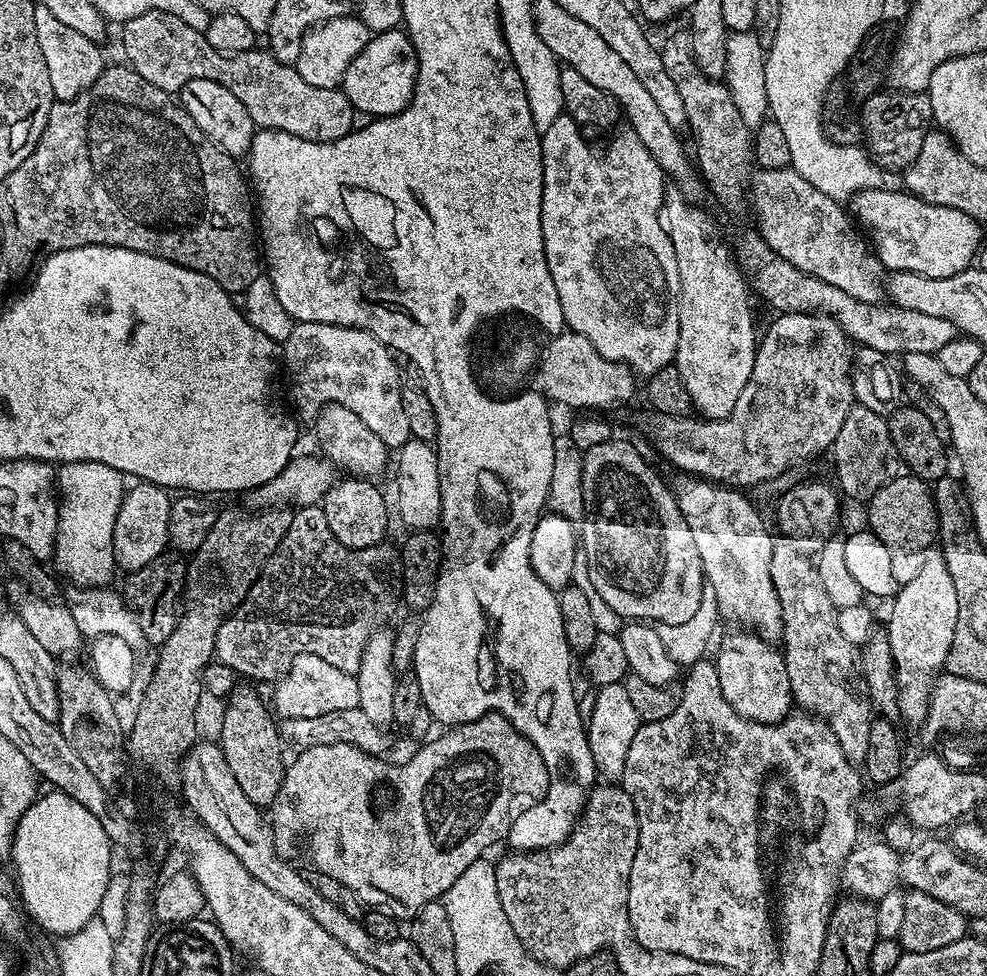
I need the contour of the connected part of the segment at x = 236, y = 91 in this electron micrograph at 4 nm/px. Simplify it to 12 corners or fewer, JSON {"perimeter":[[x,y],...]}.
{"perimeter":[[165,12],[123,21],[123,59],[176,94],[210,78],[257,129],[319,144],[352,131],[343,90],[267,50],[224,56]]}

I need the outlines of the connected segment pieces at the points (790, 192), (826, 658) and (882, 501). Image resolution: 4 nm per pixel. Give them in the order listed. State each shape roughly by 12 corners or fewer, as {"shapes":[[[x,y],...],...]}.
{"shapes":[[[790,166],[750,184],[759,238],[850,298],[882,265],[851,215]],[[777,539],[792,699],[863,765],[874,716],[861,653],[813,557]],[[897,474],[866,501],[868,531],[920,554],[937,543],[927,480]]]}

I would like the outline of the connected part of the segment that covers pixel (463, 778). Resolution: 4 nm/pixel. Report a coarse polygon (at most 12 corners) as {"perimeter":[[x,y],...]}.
{"perimeter":[[502,714],[392,776],[305,748],[270,806],[276,855],[411,921],[548,789]]}

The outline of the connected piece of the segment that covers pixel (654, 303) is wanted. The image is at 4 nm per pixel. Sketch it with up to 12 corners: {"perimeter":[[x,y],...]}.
{"perimeter":[[635,130],[541,135],[567,331],[647,378],[675,361],[666,177]]}

